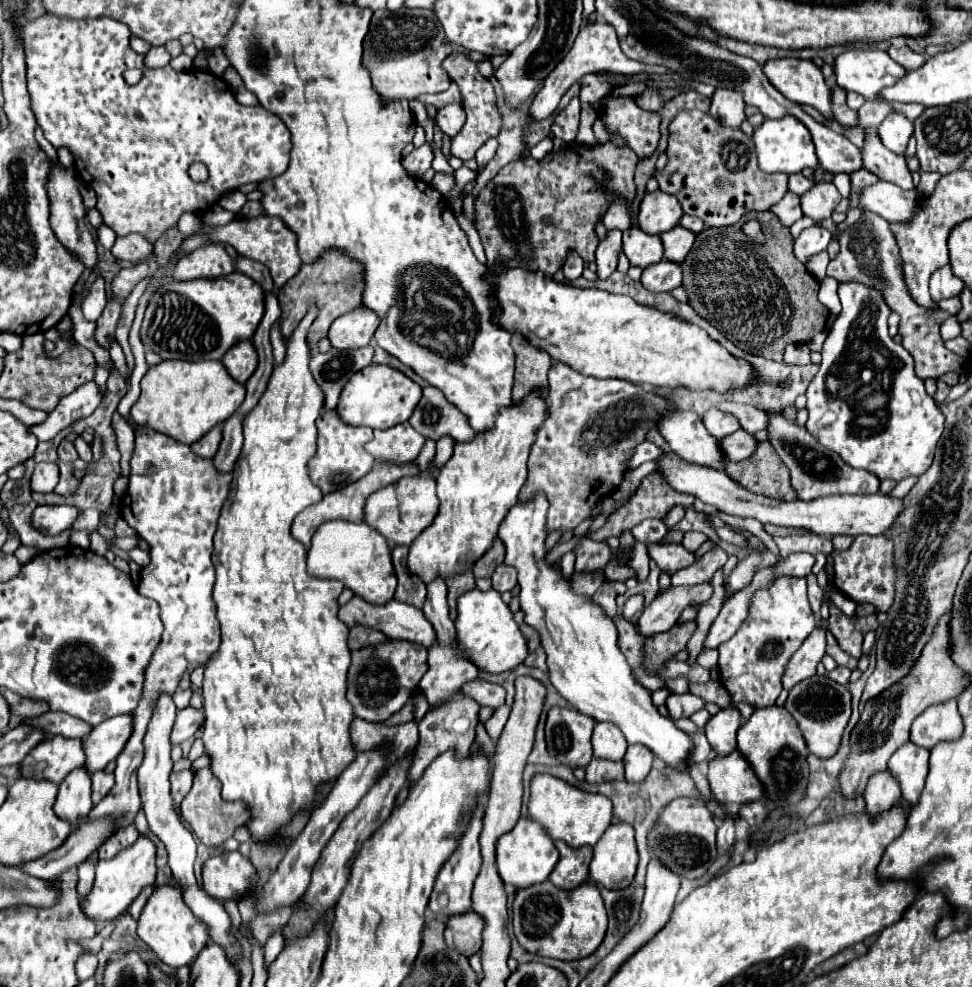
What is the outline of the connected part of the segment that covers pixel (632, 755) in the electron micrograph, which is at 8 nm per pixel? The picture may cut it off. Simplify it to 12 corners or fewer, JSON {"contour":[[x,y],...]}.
{"contour":[[629,746],[623,756],[625,780],[645,780],[653,752]]}

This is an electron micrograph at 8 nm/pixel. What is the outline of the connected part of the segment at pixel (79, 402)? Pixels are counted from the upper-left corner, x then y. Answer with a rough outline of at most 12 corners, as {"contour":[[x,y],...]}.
{"contour":[[95,380],[63,396],[41,424],[37,440],[53,440],[89,416],[103,394]]}

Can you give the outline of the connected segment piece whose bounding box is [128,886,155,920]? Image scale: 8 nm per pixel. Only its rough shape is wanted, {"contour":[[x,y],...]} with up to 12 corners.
{"contour":[[155,886],[142,889],[137,898],[129,906],[131,916],[139,919],[147,899]]}

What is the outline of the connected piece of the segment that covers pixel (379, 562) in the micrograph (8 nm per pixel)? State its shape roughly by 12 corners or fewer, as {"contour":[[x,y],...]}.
{"contour":[[347,520],[323,522],[307,572],[387,604],[397,580],[387,540]]}

